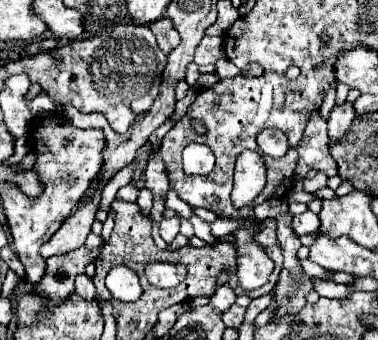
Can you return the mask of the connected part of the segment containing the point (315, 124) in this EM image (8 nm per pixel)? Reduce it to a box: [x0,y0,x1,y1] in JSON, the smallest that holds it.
[296,110,338,188]

